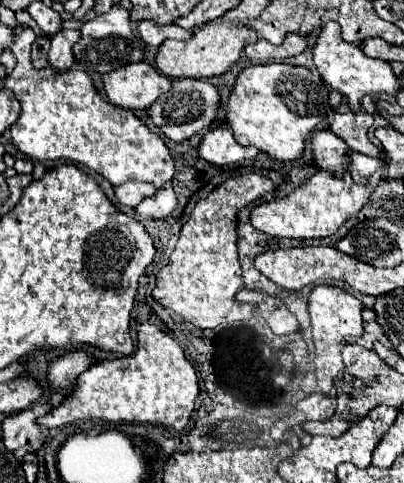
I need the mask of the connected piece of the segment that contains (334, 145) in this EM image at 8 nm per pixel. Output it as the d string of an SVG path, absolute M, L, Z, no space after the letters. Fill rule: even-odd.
M329 130L315 132L311 136L311 144L313 144L315 164L319 170L327 170L333 176L341 176L343 172L347 172L349 148L343 146L343 142L339 138L335 138L333 132L329 132Z

